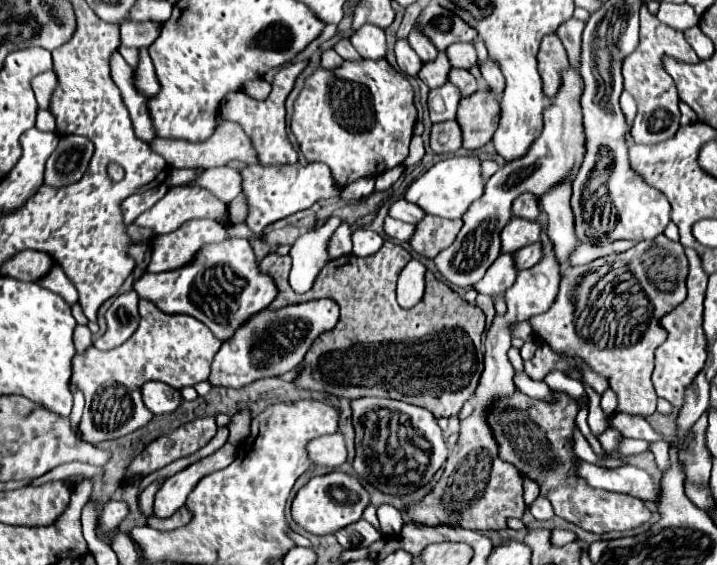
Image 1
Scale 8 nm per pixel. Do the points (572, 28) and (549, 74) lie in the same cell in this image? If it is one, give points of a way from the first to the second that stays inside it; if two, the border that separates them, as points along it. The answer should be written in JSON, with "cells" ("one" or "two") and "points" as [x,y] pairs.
{"cells":"two","points":[[555,33],[559,37],[559,40],[561,40],[561,42],[563,43],[563,46],[565,46],[565,50],[567,51],[568,56],[568,64]]}

